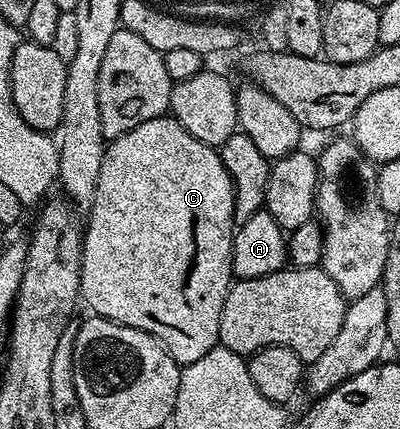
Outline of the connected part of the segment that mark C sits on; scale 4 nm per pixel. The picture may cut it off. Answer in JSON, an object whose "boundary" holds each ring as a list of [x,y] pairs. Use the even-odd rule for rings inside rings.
{"boundary":[[[163,115],[156,119],[148,119],[148,123],[140,123],[140,127],[132,127],[124,135],[113,138],[104,151],[104,159],[100,163],[100,179],[96,183],[94,202],[88,210],[90,222],[85,222],[82,239],[82,291],[81,300],[90,304],[91,314],[107,317],[117,325],[127,325],[145,333],[151,333],[160,344],[172,355],[172,359],[179,366],[185,367],[196,363],[208,355],[218,344],[220,331],[220,315],[224,311],[224,299],[228,295],[234,264],[232,251],[234,250],[234,184],[222,162],[222,154],[217,148],[208,143],[200,143],[196,135],[188,135],[184,127],[173,115]]]}

